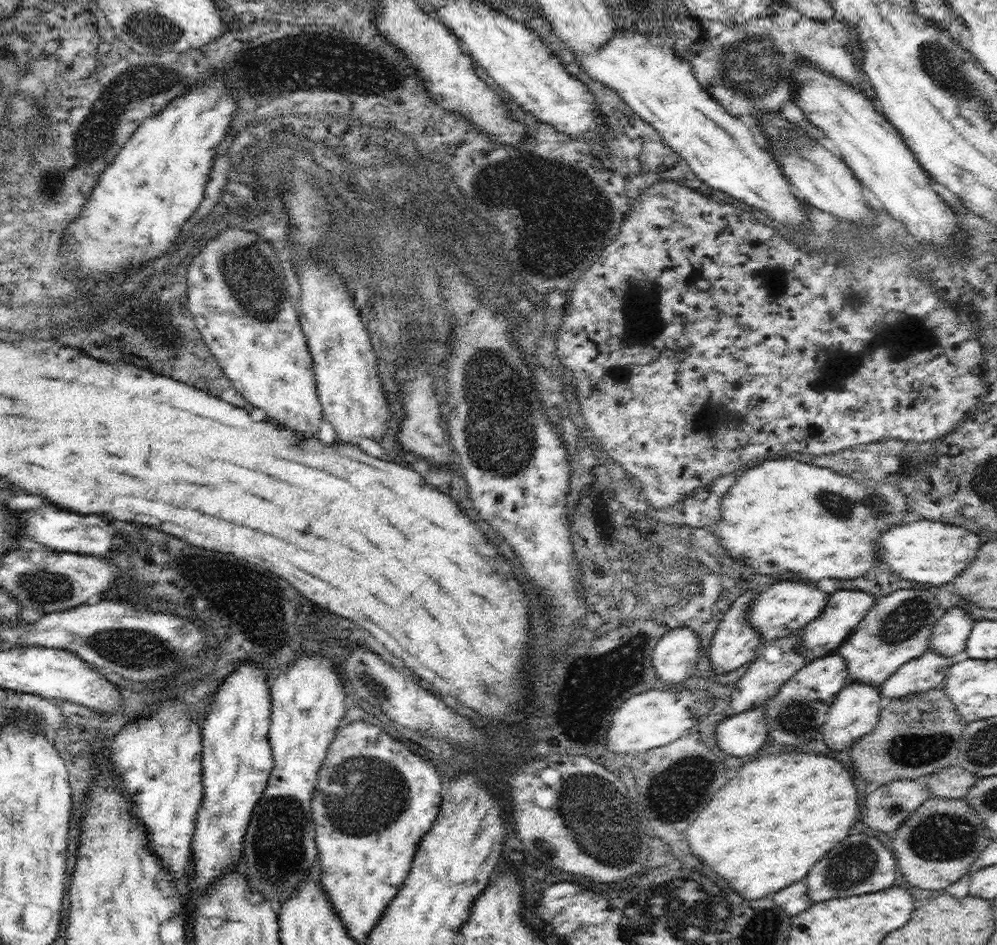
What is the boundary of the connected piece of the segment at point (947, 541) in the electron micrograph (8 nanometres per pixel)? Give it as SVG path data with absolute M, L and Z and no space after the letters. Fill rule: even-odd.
M912 518L903 524L882 532L877 544L880 563L890 566L890 571L902 578L900 582L950 584L972 562L981 545L975 532L957 524L920 518Z

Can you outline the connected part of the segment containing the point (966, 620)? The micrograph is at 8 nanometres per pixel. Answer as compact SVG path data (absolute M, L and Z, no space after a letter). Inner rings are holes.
M960 608L946 610L932 629L929 648L948 658L964 652L974 621Z

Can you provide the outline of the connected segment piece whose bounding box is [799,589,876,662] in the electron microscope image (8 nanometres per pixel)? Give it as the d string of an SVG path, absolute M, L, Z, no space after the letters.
M838 589L830 594L824 610L811 623L802 628L803 635L799 644L799 652L805 654L804 658L808 662L835 652L840 644L851 636L856 625L866 616L875 600L874 595L862 589Z

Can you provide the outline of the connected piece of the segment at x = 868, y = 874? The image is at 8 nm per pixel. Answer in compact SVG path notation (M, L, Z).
M865 833L848 835L846 840L836 844L836 848L832 848L822 860L818 860L810 868L807 878L810 905L890 888L894 885L897 871L897 860L893 851L886 848L878 838Z

